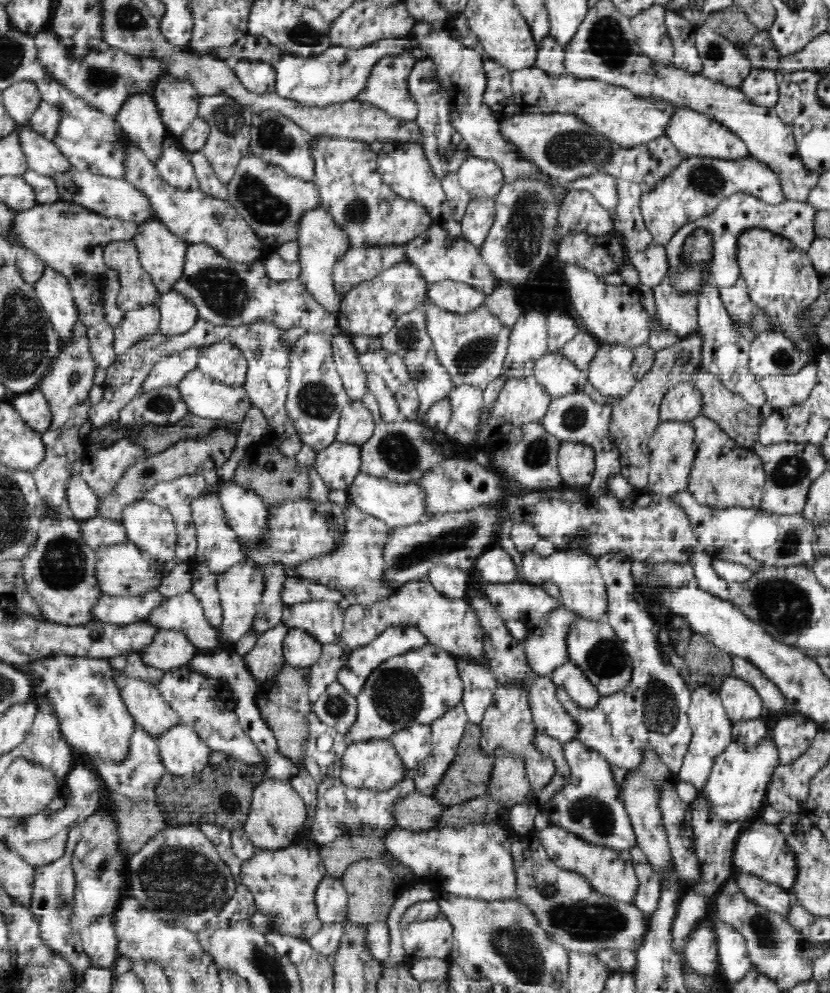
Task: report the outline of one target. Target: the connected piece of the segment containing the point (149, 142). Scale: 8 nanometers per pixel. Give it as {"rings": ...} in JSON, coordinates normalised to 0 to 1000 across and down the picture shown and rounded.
{"rings":[[[182,94],[158,96],[139,120],[184,164],[195,157],[195,145],[202,131]]]}

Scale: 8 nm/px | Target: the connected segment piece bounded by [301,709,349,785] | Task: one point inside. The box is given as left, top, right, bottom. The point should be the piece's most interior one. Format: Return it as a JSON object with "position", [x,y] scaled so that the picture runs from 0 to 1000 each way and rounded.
{"position":[389,761]}

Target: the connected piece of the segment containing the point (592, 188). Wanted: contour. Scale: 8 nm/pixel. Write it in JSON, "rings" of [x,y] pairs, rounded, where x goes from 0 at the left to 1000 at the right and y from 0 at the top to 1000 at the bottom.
{"rings":[[[723,173],[707,178],[682,184],[684,193],[689,191],[706,191],[720,202],[723,207],[737,213],[745,203],[741,179],[734,175]]]}

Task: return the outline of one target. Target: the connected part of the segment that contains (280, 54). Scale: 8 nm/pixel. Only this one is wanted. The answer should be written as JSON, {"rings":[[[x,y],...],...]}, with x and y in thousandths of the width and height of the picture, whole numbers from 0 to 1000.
{"rings":[[[296,34],[283,46],[275,49],[255,50],[255,56],[272,60],[277,66],[290,59],[320,62],[333,74],[331,92],[339,99],[359,103],[370,108],[392,108],[429,100],[442,82],[449,64],[466,54],[492,52],[493,48],[505,48],[494,34],[467,38],[439,46],[431,50],[418,49],[410,45],[398,45],[390,52],[380,57],[352,56],[340,49],[325,44],[317,36]]]}

